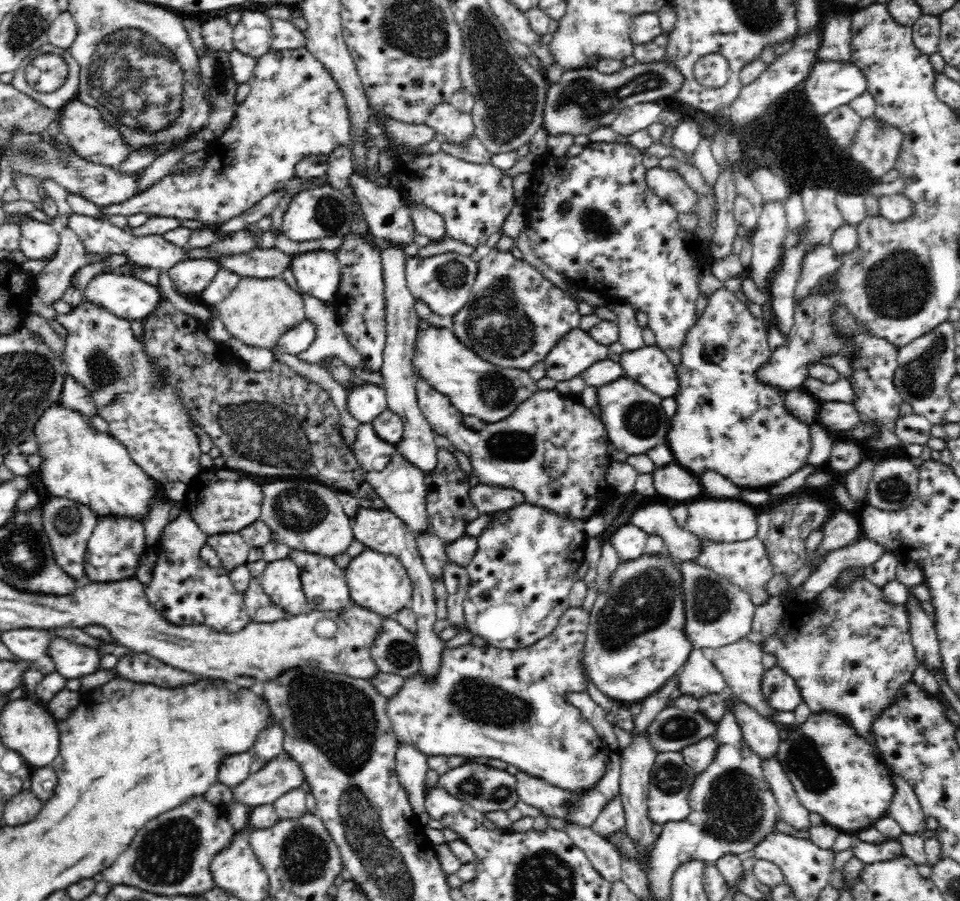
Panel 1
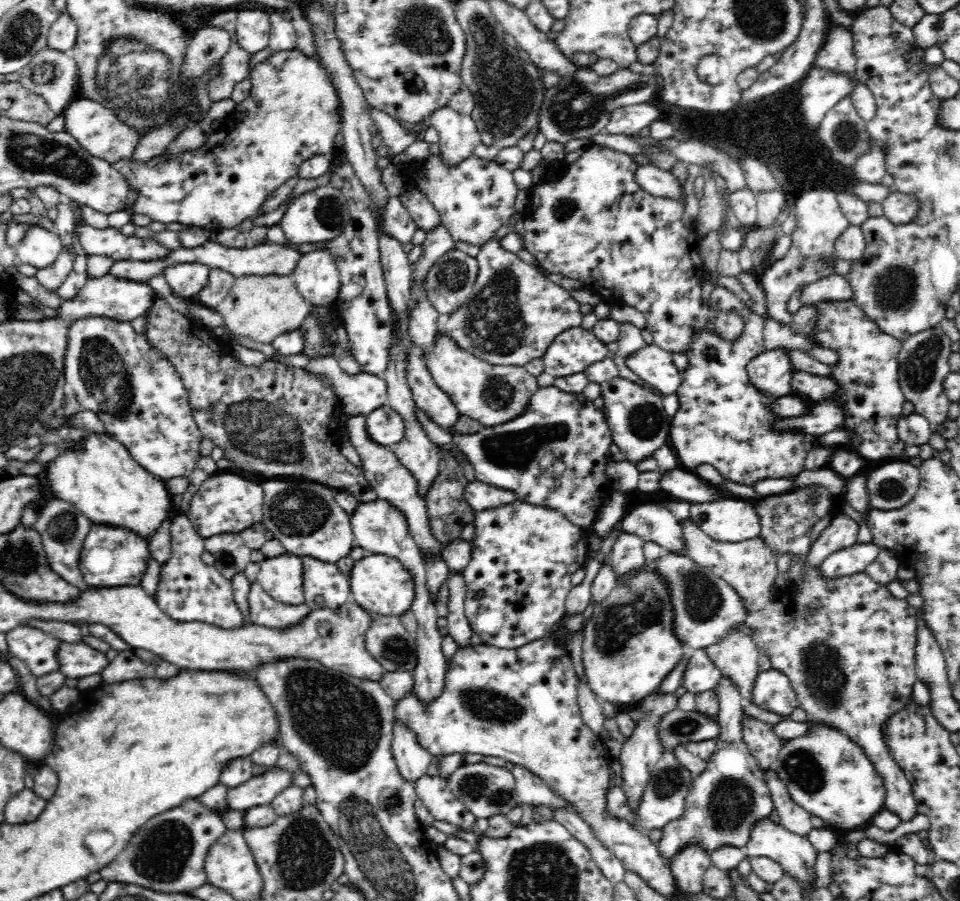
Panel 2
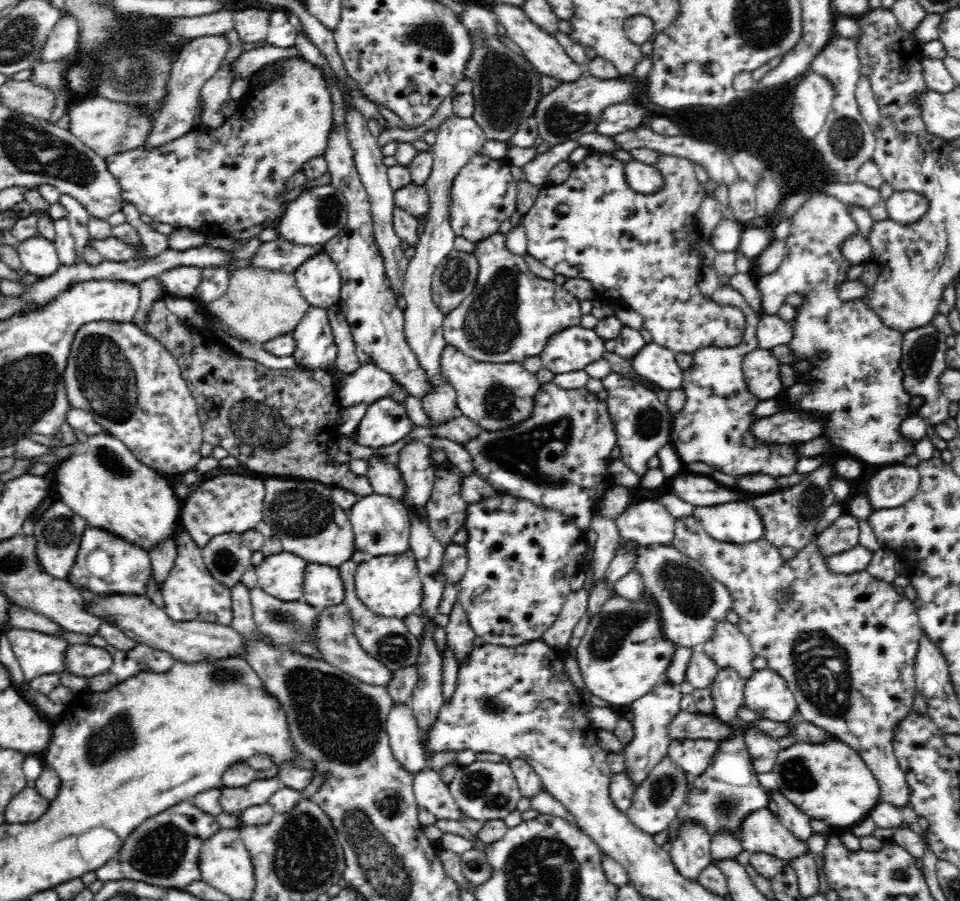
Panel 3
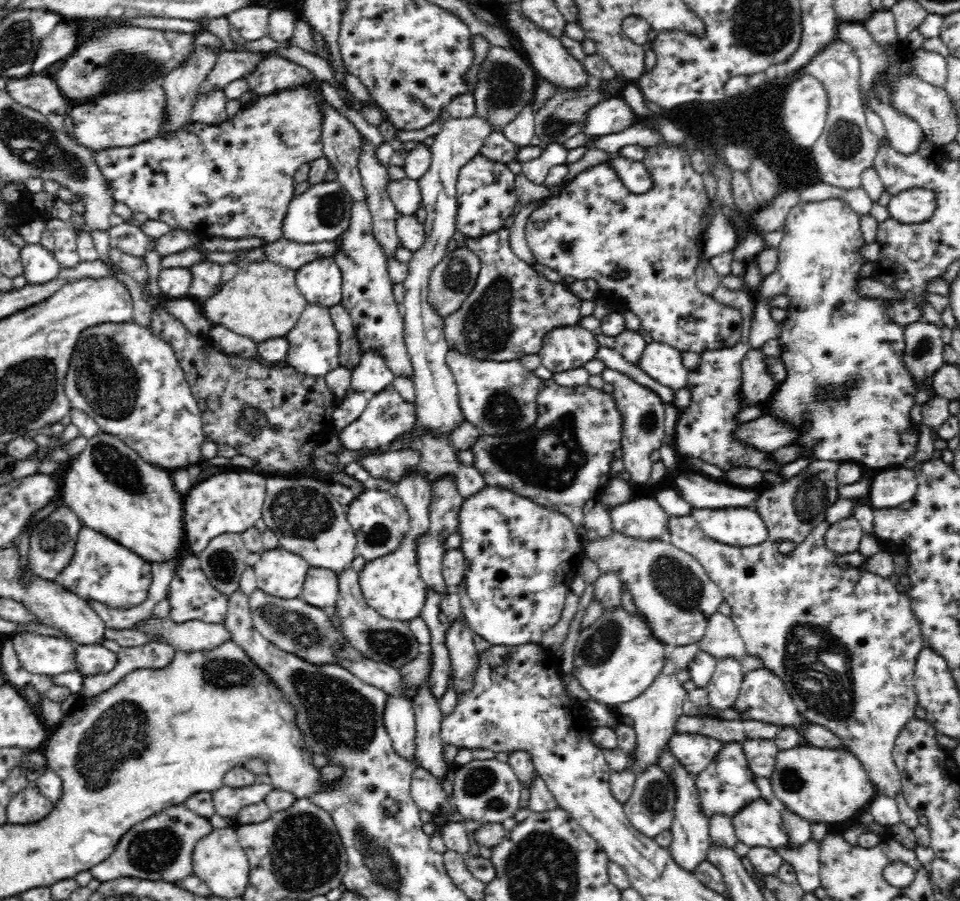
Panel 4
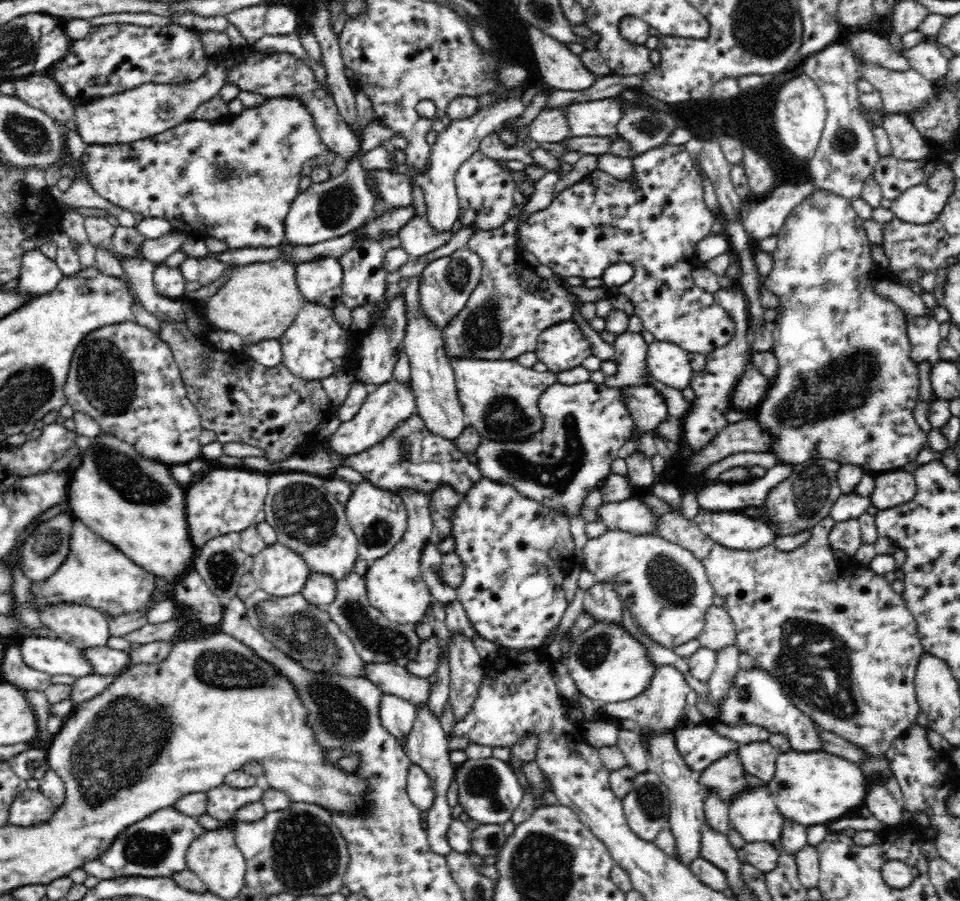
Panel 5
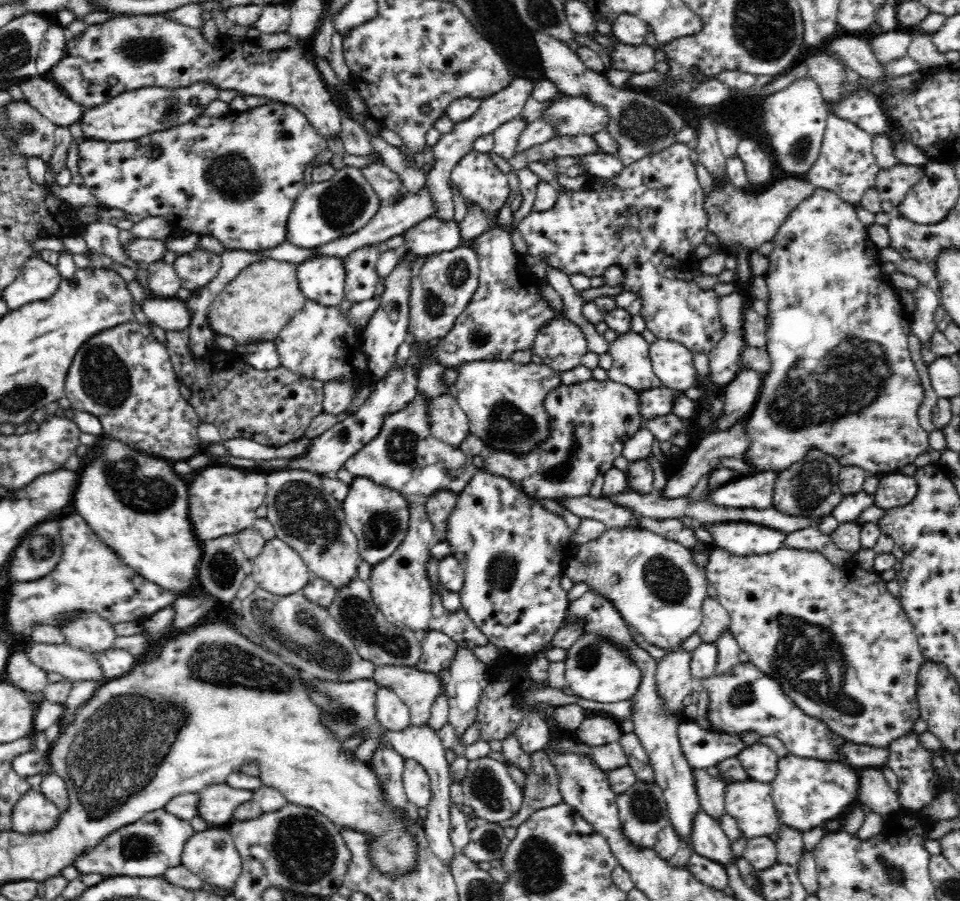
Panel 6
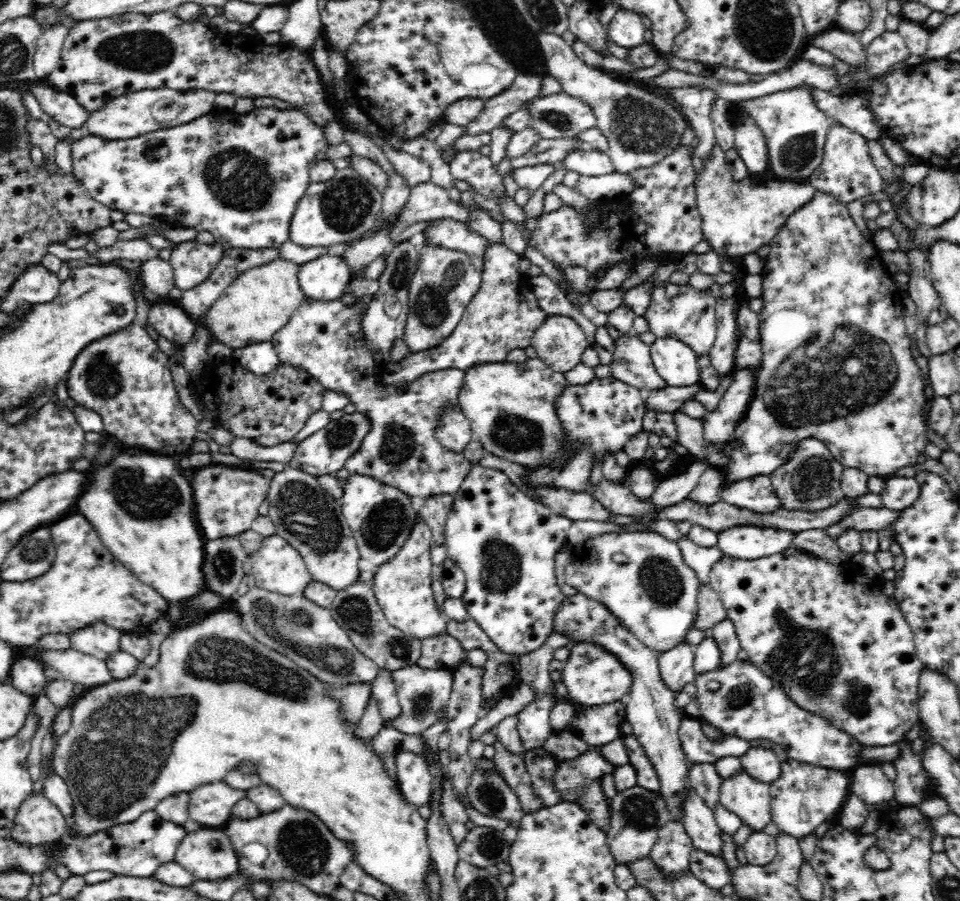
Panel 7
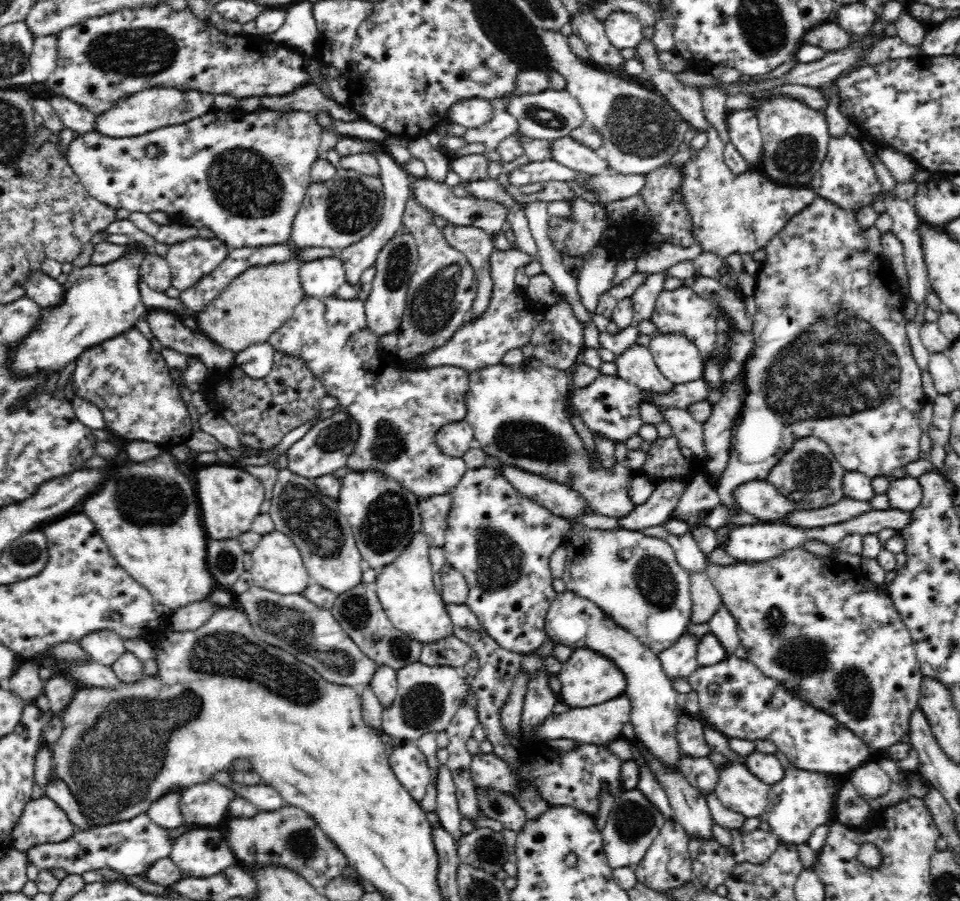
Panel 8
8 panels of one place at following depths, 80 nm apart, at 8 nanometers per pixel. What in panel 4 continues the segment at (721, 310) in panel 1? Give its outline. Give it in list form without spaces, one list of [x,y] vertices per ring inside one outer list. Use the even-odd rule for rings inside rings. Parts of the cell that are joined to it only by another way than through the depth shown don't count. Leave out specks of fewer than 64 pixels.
[[[720,284],[711,294],[711,297],[719,303],[737,308],[743,316],[743,335],[742,340],[734,346],[734,348],[720,348],[705,351],[700,353],[700,363],[694,370],[689,370],[686,389],[690,391],[691,400],[686,409],[678,412],[677,420],[675,422],[673,445],[678,453],[682,454],[687,459],[700,459],[707,464],[714,464],[722,471],[734,470],[734,468],[756,468],[762,473],[777,473],[786,466],[786,463],[778,462],[773,457],[773,452],[766,452],[765,450],[758,450],[751,444],[743,443],[735,438],[735,430],[742,424],[738,422],[738,414],[746,408],[749,404],[746,402],[746,395],[742,393],[743,373],[741,365],[746,354],[752,350],[750,345],[750,329],[754,314],[755,301],[747,291],[731,290]]]

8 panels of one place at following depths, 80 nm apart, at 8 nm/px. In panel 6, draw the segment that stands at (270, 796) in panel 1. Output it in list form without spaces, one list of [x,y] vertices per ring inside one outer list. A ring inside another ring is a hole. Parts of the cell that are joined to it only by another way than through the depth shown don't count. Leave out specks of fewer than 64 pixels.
[[[216,784],[200,792],[198,815],[213,826],[224,826],[233,821],[233,815],[239,804],[252,800],[252,790],[234,790],[228,784]]]

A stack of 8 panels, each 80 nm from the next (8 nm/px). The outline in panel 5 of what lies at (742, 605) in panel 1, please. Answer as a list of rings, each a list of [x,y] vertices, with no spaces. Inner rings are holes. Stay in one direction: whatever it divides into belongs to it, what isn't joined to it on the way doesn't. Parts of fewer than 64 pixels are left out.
[[[610,530],[593,539],[588,539],[582,548],[584,566],[594,572],[597,582],[611,581],[620,600],[634,615],[644,635],[662,648],[673,649],[689,640],[696,639],[705,625],[705,616],[714,605],[715,590],[711,585],[704,565],[687,548],[674,544],[658,535],[634,535]]]

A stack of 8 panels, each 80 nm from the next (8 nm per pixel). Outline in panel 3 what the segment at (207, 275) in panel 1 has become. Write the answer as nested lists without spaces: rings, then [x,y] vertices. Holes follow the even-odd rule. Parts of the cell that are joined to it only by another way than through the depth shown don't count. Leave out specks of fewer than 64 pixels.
[[[175,266],[158,278],[162,280],[170,295],[194,298],[196,289],[203,279],[202,269],[199,266]]]

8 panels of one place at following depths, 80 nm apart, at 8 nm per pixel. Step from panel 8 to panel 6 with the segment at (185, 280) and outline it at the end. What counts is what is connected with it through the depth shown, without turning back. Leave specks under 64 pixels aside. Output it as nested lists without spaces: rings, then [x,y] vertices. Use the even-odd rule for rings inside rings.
[[[200,246],[194,252],[177,255],[172,265],[180,277],[183,288],[197,291],[218,276],[221,255]]]

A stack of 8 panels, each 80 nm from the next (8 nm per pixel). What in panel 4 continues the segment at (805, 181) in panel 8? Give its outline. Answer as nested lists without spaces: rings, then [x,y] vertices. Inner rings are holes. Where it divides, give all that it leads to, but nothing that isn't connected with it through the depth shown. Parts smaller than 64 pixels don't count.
[[[802,72],[798,76],[798,80],[794,84],[790,84],[788,92],[784,94],[782,105],[784,128],[788,130],[792,142],[798,144],[800,148],[811,148],[824,131],[827,110],[829,109],[828,93],[823,82],[811,74]]]

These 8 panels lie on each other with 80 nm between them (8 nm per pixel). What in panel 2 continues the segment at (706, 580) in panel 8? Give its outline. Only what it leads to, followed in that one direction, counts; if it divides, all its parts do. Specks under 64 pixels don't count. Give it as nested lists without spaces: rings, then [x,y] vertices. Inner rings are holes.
[[[741,630],[734,631],[727,639],[709,646],[706,651],[724,678],[730,679],[742,695],[743,708],[746,704],[753,704],[751,690],[760,672],[758,657],[761,654],[752,637]]]

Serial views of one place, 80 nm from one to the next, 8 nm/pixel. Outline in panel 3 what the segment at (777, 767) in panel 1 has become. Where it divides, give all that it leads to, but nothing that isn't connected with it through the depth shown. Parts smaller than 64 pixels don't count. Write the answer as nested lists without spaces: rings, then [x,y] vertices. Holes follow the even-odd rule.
[[[779,788],[770,790],[770,797],[778,807],[777,818],[780,820],[780,823],[788,831],[792,832],[796,838],[806,841],[813,834],[810,827],[812,818],[808,817],[808,814],[800,811],[795,804],[790,802]]]

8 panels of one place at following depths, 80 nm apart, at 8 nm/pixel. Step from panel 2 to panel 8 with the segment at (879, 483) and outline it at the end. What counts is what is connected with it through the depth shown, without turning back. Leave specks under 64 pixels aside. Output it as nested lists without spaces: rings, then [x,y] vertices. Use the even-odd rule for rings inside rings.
[[[904,477],[890,478],[886,491],[890,508],[901,511],[912,511],[920,506],[922,500],[922,487],[917,478]]]

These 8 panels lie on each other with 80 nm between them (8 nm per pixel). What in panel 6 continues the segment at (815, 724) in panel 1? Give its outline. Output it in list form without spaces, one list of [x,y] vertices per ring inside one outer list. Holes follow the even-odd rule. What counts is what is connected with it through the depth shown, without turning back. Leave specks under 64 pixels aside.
[[[788,753],[778,759],[777,767],[775,779],[770,782],[771,797],[782,823],[796,831],[822,827],[838,817],[844,817],[858,802],[860,769],[842,759],[818,760]]]

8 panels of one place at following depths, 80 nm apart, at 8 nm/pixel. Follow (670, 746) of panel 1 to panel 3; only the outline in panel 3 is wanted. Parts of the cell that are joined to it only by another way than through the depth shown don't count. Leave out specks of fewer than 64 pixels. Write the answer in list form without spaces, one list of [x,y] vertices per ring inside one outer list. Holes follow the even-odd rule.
[[[680,712],[666,724],[666,730],[676,739],[710,739],[720,741],[728,736],[730,727],[718,720],[716,716],[700,712]]]

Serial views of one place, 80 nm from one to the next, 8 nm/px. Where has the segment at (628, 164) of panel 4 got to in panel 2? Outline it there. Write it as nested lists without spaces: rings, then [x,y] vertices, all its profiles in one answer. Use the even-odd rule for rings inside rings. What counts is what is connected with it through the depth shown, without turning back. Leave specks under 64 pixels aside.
[[[639,165],[635,171],[635,179],[646,192],[670,198],[685,206],[684,182],[679,172],[667,171],[656,165]]]

